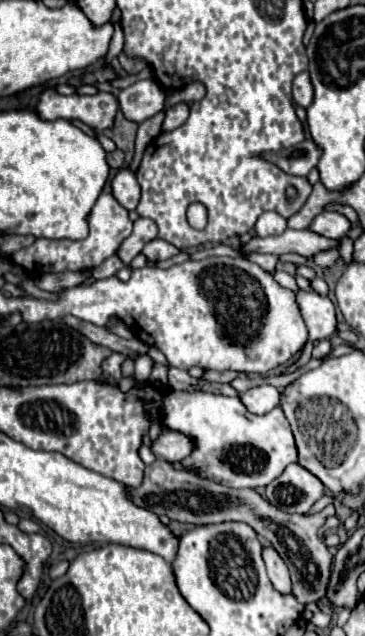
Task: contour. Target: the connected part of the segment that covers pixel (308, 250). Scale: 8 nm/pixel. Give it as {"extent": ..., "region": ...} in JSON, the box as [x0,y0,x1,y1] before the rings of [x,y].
{"extent":[240,228,338,258],"region":[[[288,228],[280,236],[268,236],[268,238],[254,236],[248,242],[244,242],[240,246],[240,250],[246,252],[246,254],[258,252],[258,254],[276,254],[276,256],[296,252],[296,254],[302,254],[306,258],[312,258],[314,254],[318,254],[322,250],[336,248],[336,246],[338,246],[336,240],[318,236],[310,230],[290,230]]]}

